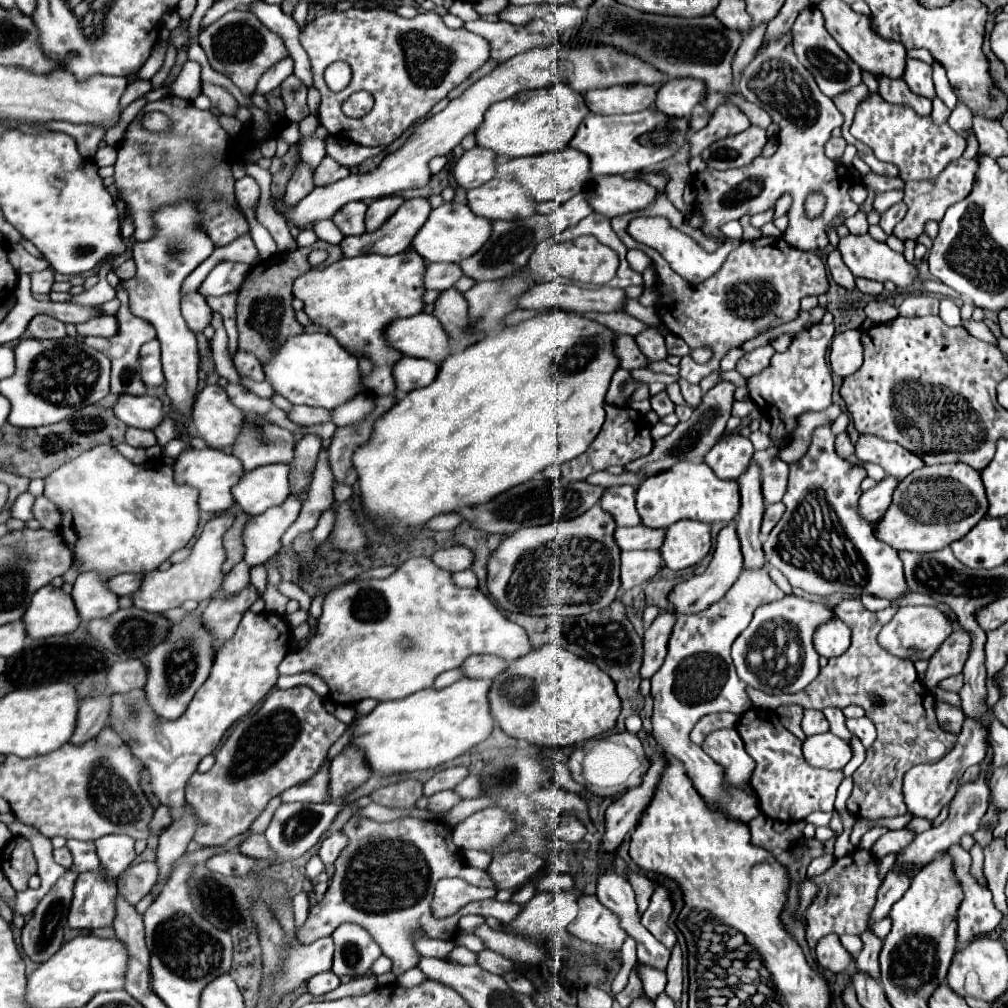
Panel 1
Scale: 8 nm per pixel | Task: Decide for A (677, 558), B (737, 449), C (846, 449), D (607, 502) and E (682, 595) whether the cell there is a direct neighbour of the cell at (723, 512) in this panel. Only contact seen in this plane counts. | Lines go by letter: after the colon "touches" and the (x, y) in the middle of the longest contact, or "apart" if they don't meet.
A: touches (690, 519)
B: touches (716, 474)
C: apart
D: touches (635, 505)
E: touches (728, 522)

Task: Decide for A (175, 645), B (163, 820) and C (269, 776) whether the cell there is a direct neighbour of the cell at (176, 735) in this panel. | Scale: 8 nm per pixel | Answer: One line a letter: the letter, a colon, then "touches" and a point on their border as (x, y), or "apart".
A: touches (187, 705)
B: touches (170, 809)
C: touches (243, 717)

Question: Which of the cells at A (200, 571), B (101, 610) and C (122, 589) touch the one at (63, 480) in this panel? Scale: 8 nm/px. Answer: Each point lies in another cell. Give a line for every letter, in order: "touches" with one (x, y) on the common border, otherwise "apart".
A: touches (195, 535)
B: touches (94, 572)
C: touches (125, 572)

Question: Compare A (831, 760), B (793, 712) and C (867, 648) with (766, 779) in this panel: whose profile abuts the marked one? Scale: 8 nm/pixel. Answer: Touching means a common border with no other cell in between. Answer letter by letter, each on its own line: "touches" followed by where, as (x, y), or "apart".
A: touches (814, 766)
B: touches (786, 728)
C: touches (764, 709)

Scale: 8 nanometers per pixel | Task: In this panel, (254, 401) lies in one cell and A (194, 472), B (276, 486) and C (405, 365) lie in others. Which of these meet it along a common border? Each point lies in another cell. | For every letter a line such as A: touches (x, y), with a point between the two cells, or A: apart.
A: apart
B: apart
C: apart

